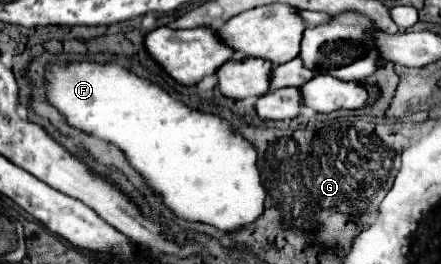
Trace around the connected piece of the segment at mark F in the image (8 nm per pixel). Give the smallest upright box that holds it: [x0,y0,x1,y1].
[47,63,265,231]

